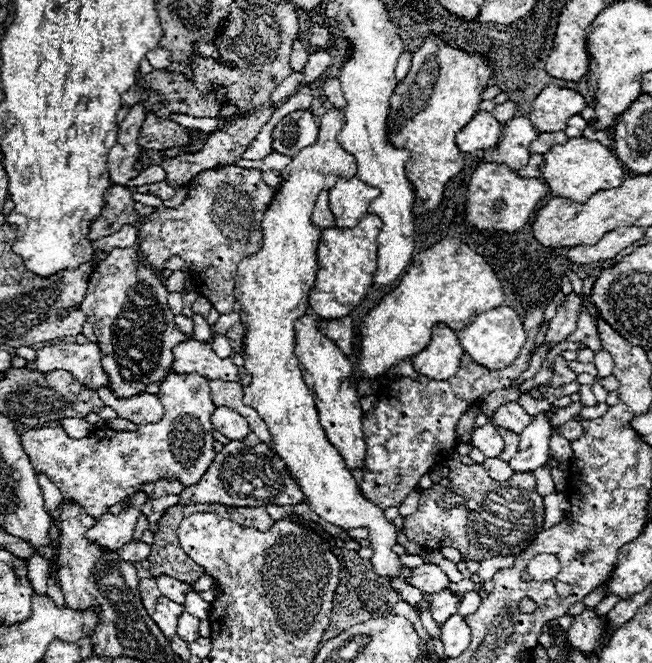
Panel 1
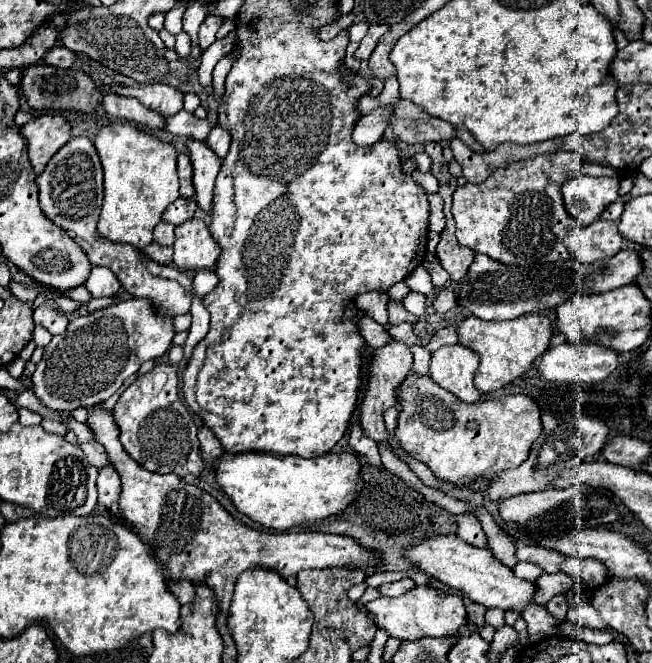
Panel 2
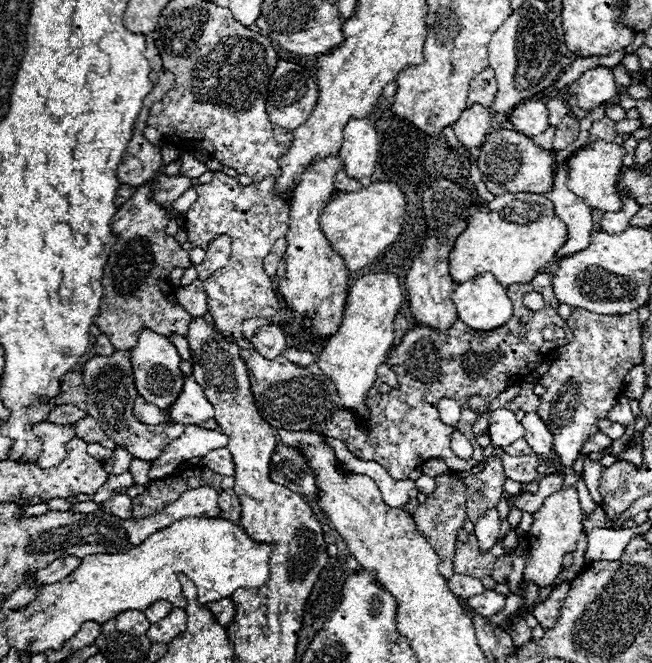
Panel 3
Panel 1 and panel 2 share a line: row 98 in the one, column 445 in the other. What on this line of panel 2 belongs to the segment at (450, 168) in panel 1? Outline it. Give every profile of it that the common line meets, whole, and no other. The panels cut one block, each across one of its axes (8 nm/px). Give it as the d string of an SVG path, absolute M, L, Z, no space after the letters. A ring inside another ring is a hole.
M412 370L404 378L404 382L398 386L396 396L398 396L398 400L402 400L400 414L398 414L398 426L396 426L396 438L400 440L400 446L412 458L426 464L430 468L430 472L438 480L444 480L444 482L466 484L470 480L490 480L498 472L516 468L526 460L532 442L542 434L540 408L526 394L506 394L506 396L500 396L494 400L466 404L466 402L458 400L456 396L452 396L450 392L442 390L438 384L434 384L430 376L416 374Z

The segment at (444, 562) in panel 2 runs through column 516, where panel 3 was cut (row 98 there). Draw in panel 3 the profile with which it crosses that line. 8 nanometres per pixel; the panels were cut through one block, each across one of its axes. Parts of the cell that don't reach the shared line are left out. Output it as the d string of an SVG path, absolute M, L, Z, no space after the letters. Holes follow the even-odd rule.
M596 66L586 70L572 86L572 92L578 98L578 106L584 110L598 108L602 102L616 96L616 82L610 68Z

